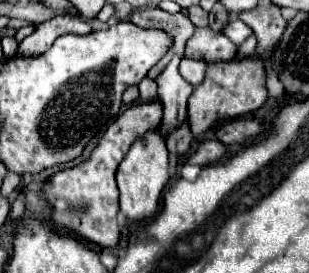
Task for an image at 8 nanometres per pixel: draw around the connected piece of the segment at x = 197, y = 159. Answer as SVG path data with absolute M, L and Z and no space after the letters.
M205 139L205 141L201 141L201 143L197 145L195 153L191 153L189 157L183 159L183 163L205 167L205 165L217 163L223 155L225 155L225 147L223 147L217 139Z

